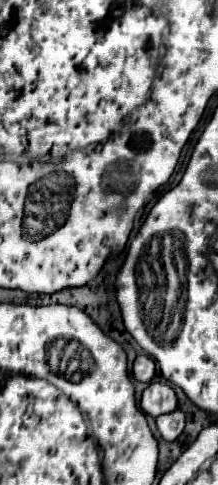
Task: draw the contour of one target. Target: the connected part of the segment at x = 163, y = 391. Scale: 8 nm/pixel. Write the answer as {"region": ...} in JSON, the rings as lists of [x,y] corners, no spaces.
{"region":[[[151,382],[141,394],[141,408],[145,414],[157,418],[159,414],[173,412],[177,408],[175,392],[167,384]]]}

